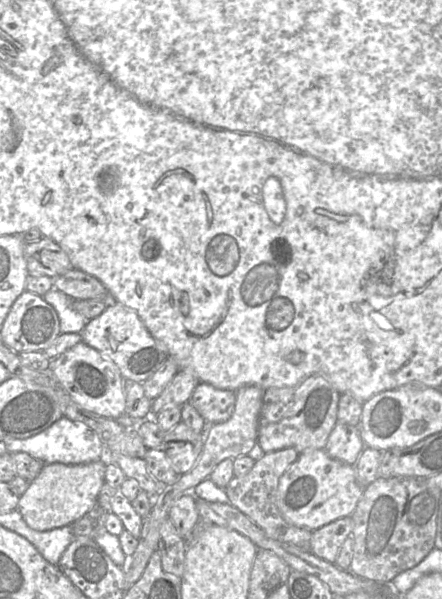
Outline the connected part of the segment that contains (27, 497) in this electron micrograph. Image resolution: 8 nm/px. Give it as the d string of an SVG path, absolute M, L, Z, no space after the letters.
M102 460L79 465L45 464L19 497L17 510L26 524L36 531L48 531L72 525L96 503L102 484L105 482L105 469L106 465Z

